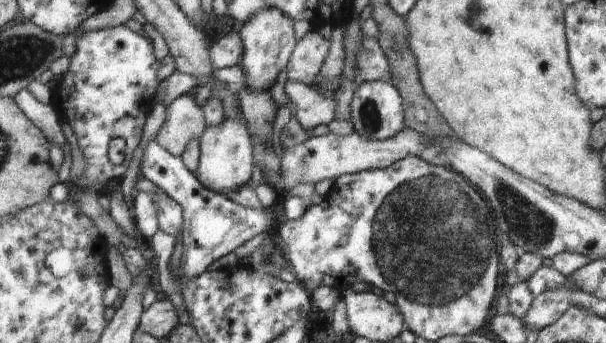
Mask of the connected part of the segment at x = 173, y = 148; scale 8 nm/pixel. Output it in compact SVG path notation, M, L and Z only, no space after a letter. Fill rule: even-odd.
M187 93L166 107L166 119L156 135L156 143L172 156L181 157L188 141L199 139L206 129L201 107Z

